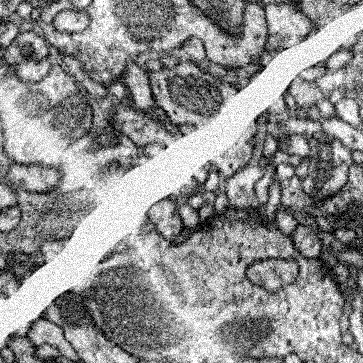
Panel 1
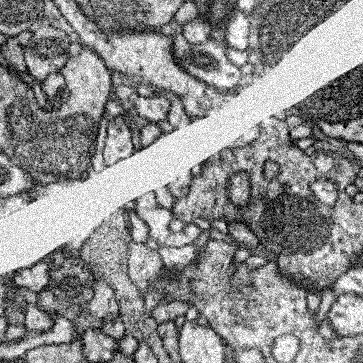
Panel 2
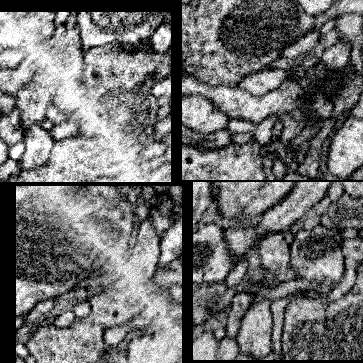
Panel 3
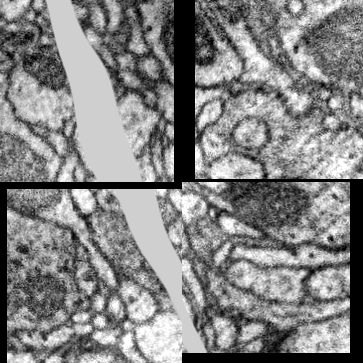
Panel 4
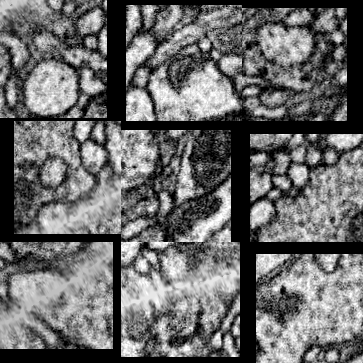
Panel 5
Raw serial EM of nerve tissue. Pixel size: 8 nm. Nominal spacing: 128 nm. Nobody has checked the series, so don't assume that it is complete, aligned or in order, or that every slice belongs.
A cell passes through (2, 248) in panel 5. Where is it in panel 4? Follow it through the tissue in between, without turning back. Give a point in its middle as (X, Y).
(306, 256)

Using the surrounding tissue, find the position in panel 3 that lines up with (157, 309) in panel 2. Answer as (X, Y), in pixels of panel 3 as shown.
(17, 117)

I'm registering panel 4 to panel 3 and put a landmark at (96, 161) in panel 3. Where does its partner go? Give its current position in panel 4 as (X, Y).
(61, 353)

